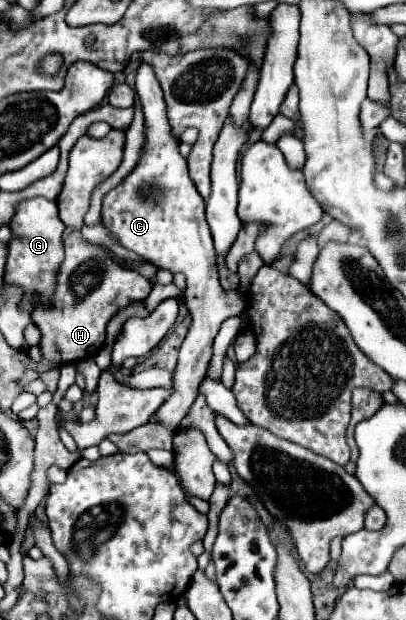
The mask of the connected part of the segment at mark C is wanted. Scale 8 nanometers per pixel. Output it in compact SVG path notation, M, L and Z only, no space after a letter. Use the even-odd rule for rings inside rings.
M141 64L137 70L135 90L145 114L145 146L133 172L105 194L101 214L103 226L117 238L117 242L121 242L123 248L141 254L141 258L157 268L169 270L171 274L181 272L187 278L185 304L193 322L179 350L179 376L173 386L175 392L155 412L157 422L177 430L199 394L197 388L201 380L207 376L207 366L213 354L211 346L219 326L223 320L239 316L245 310L245 296L239 290L225 292L219 286L217 252L205 220L205 202L189 176L187 158L179 154L179 138L173 136L169 124L163 90L147 64Z

